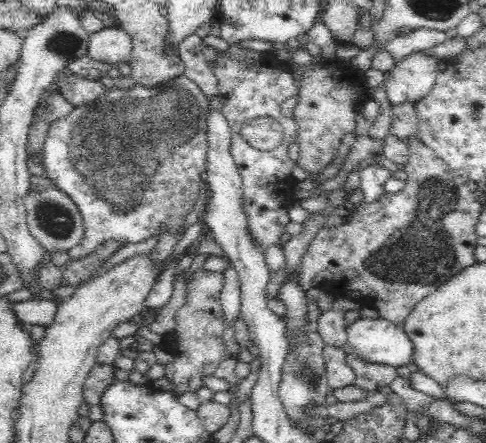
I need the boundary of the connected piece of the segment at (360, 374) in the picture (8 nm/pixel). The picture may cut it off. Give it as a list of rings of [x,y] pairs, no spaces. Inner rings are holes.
[[[353,352],[346,355],[347,365],[355,372],[355,386],[359,390],[371,392],[390,385],[402,372],[390,366],[381,366],[377,363],[365,362]]]

